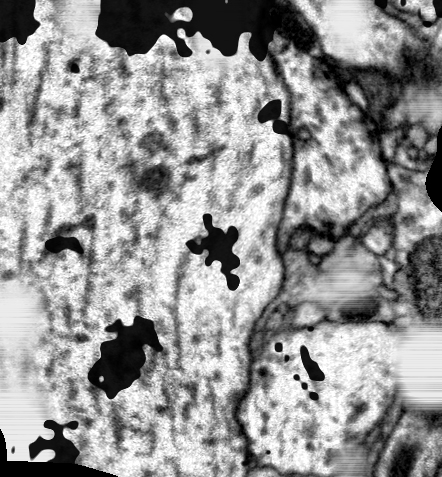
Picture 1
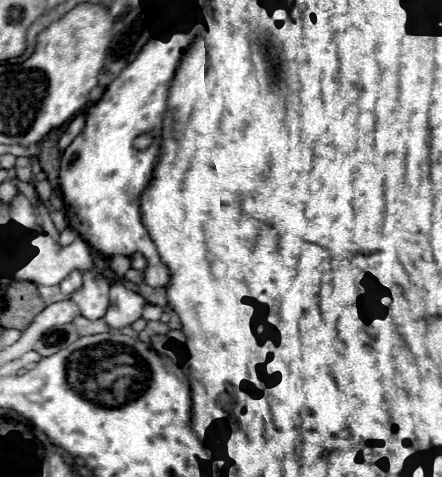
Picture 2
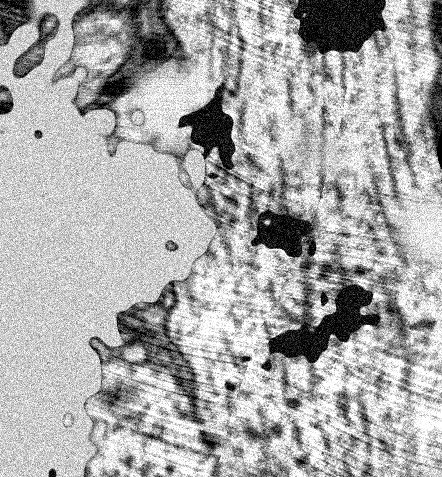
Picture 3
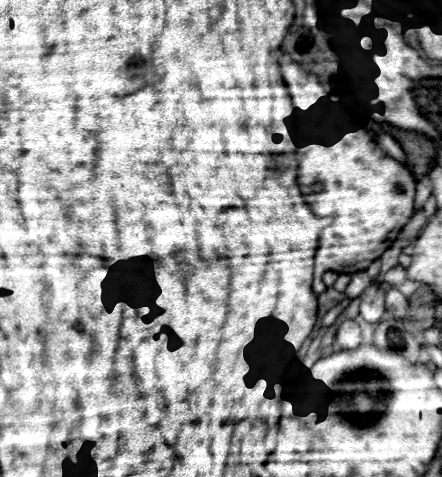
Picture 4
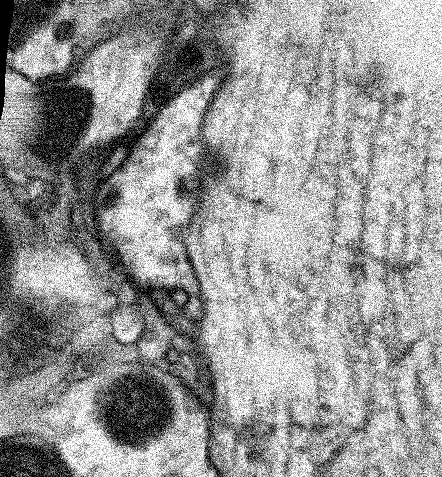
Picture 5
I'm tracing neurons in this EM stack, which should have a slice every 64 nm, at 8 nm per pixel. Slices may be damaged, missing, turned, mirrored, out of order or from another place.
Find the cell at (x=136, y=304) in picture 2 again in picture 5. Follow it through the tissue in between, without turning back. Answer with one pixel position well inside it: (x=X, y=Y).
(x=152, y=346)

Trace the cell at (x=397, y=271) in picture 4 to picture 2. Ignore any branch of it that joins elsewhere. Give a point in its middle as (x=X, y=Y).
(x=74, y=282)

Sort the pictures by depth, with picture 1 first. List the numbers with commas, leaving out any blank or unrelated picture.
1, 3, 4, 5, 2

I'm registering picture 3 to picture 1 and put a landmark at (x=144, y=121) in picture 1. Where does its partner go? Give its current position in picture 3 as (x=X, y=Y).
(x=293, y=171)

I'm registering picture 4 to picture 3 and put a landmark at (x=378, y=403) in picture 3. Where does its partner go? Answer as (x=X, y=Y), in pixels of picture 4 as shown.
(x=86, y=410)

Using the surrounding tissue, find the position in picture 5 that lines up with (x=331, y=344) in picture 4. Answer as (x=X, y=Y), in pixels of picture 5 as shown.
(x=170, y=362)

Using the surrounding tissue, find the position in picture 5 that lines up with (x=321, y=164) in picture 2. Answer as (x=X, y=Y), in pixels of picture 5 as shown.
(x=353, y=159)

